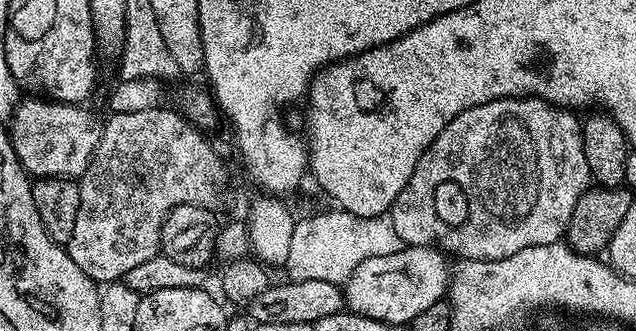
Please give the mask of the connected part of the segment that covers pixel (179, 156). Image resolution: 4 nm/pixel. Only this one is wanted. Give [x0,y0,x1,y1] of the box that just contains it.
[65,106,227,286]

